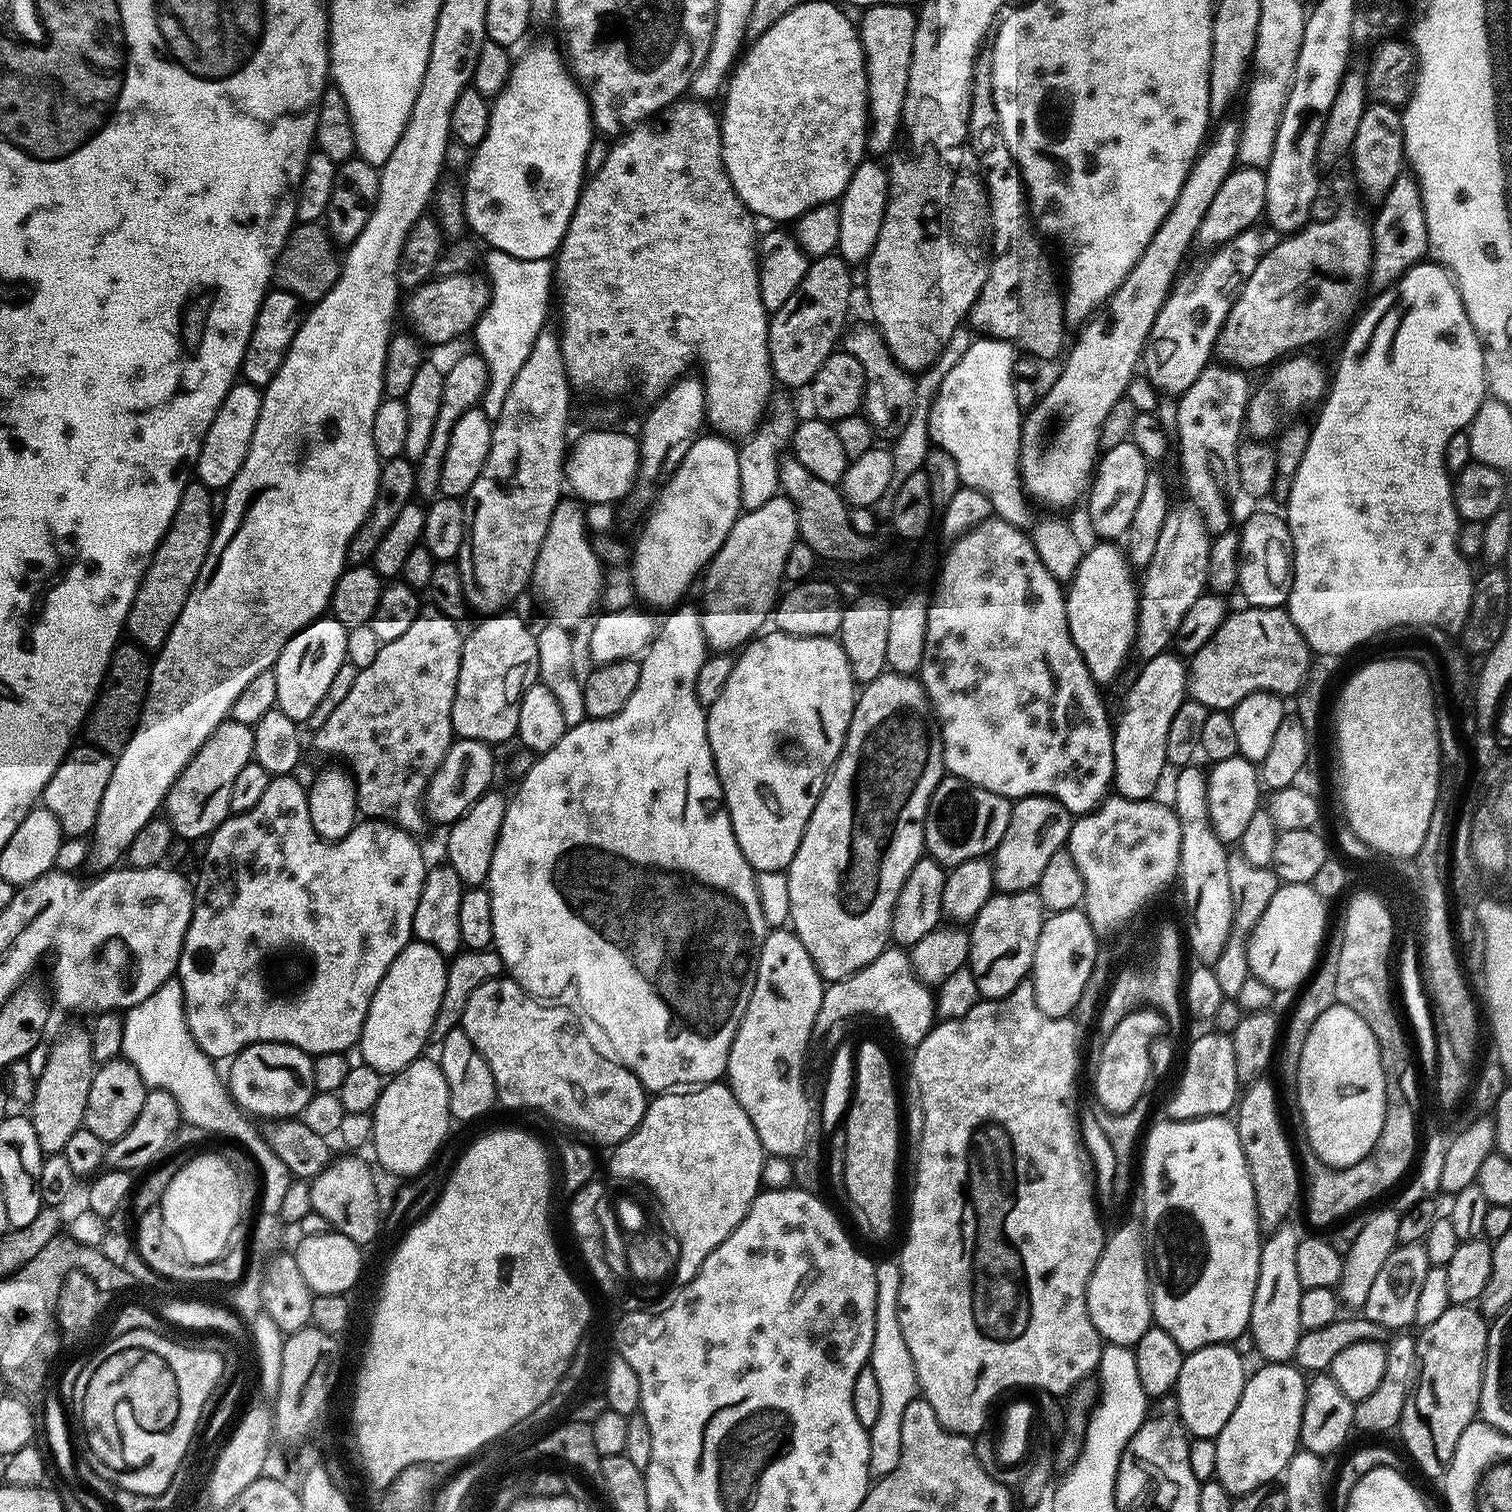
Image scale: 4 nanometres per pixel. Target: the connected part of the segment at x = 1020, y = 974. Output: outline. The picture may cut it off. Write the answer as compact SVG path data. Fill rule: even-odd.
M1035 890L993 894L982 906L970 925L969 956L971 969L979 995L985 1000L998 1000L1029 979L1046 913Z

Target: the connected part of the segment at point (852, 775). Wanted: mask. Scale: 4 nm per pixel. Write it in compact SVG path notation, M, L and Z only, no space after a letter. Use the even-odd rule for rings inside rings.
M888 670L874 682L863 685L862 691L856 698L856 708L852 712L852 717L850 718L850 726L848 727L848 733L846 734L844 745L840 751L840 757L836 759L835 764L831 765L828 779L824 781L822 794L818 798L818 802L814 806L814 810L808 819L806 830L802 834L802 842L798 846L794 858L789 862L786 869L786 877L788 876L788 881L786 881L786 887L788 889L788 915L790 917L791 931L796 933L796 936L802 942L802 946L806 946L810 958L815 962L816 969L820 972L821 977L823 977L825 981L840 981L852 976L855 972L859 971L860 968L864 968L867 964L874 962L886 949L886 945L890 940L890 929L886 927L886 922L892 922L892 911L890 911L888 906L890 906L890 900L895 900L895 898L892 897L894 892L890 892L890 890L897 890L897 888L892 888L892 886L896 886L896 882L894 882L894 884L888 884L888 882L882 884L882 894L880 894L882 900L874 900L874 902L870 902L870 904L863 906L864 908L868 908L870 912L867 912L867 914L862 917L862 920L855 906L844 908L844 900L851 901L859 894L860 876L862 876L862 872L866 872L866 878L872 876L872 864L868 864L868 860L872 860L872 856L868 856L868 852L872 852L872 848L888 848L888 878L896 878L896 874L898 874L898 876L900 876L900 874L910 874L910 866L914 866L914 862L918 862L925 855L924 819L928 813L930 798L934 794L938 782L943 780L945 775L944 747L940 741L940 733L934 727L934 716L930 711L928 698L924 695L924 687L921 686L919 679L917 679L916 676L899 676L896 672ZM852 844L856 844L856 848L864 848L864 844L868 844L868 848L864 848L864 864L862 864L862 872L860 872L860 864L856 864L856 860L860 860L860 856L852 856L852 852L856 852L856 848L852 848ZM860 924L864 924L864 945L861 946L860 952L856 948L852 948L848 952L848 948L844 943L846 943L847 940L855 938L856 931L859 930ZM835 940L840 943L837 948L832 945Z

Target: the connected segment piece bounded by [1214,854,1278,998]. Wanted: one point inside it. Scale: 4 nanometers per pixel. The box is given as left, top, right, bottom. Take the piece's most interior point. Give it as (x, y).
(1251, 887)

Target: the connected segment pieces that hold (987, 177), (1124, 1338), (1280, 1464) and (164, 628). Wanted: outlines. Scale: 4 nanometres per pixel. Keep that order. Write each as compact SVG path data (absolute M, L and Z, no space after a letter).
M997 146L993 150L988 169L982 172L982 181L988 192L991 231L1008 236L1008 245L996 261L993 259L987 265L988 277L968 314L967 323L976 332L980 331L977 333L981 337L1007 340L1021 353L1031 354L1047 362L1059 354L1064 342L1064 302L1061 289L1056 289L1048 256L1040 249L1036 241L1037 233L1030 227L1026 215L1024 182L1007 148Z
M1124 1224L1116 1233L1109 1235L1104 1241L1104 1249L1100 1252L1100 1257L1098 1262L1094 1266L1092 1271L1092 1277L1088 1283L1088 1313L1090 1318L1094 1322L1094 1326L1100 1331L1101 1337L1108 1344L1122 1344L1125 1346L1134 1346L1142 1338L1142 1334L1146 1334L1146 1330L1150 1327L1153 1327L1154 1321L1152 1318L1152 1297L1148 1290L1148 1257L1144 1251L1144 1241L1142 1239L1142 1232L1139 1227L1136 1228L1132 1224Z
M1268 1362L1263 1366L1245 1379L1242 1398L1234 1406L1230 1422L1214 1437L1218 1454L1215 1479L1233 1498L1283 1477L1300 1444L1305 1373L1288 1362Z
M189 482L184 485L182 498L178 498L178 510L174 510L174 518L152 555L128 611L127 639L141 649L159 650L164 645L190 598L208 557L212 535L216 533L218 516L215 511L212 513L212 496L213 489L205 484Z

